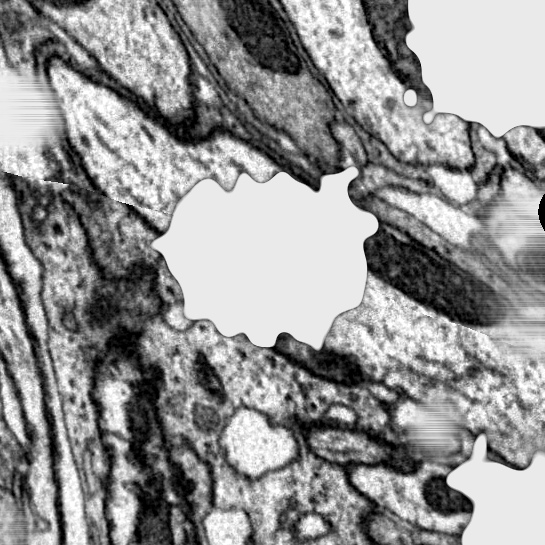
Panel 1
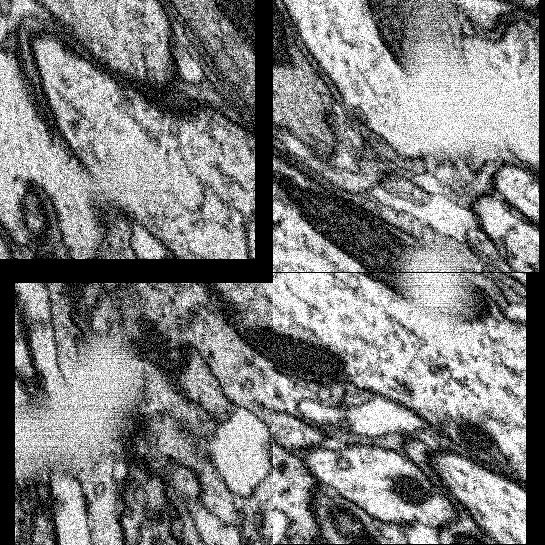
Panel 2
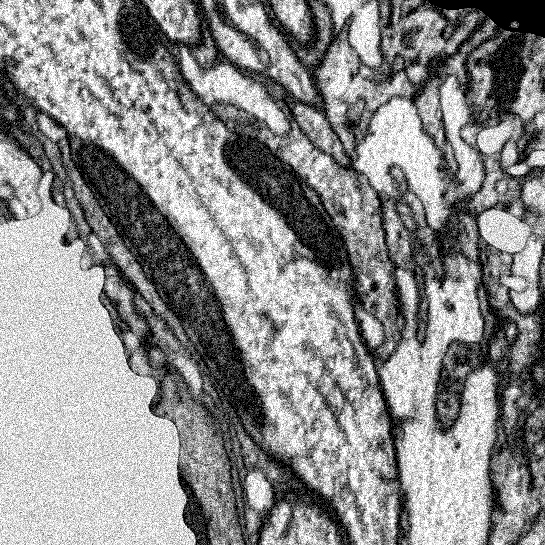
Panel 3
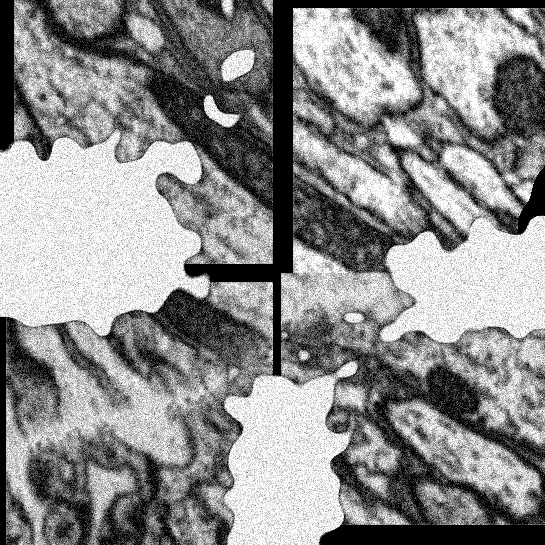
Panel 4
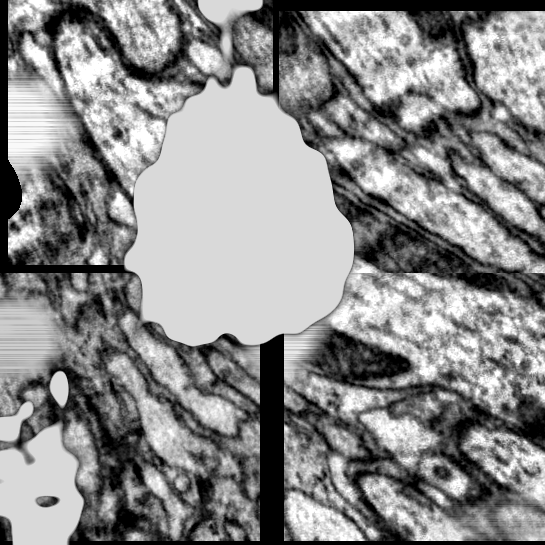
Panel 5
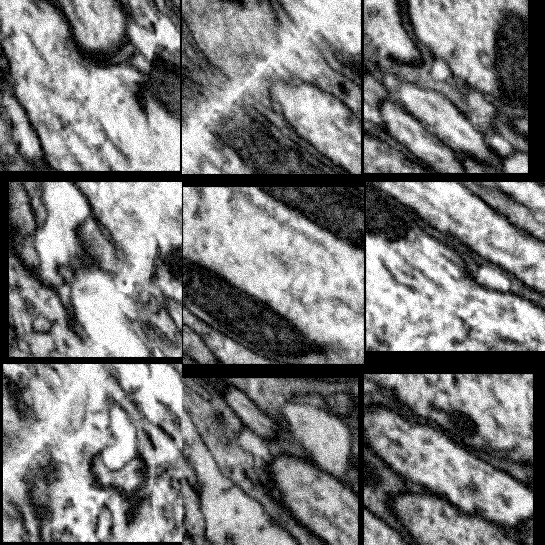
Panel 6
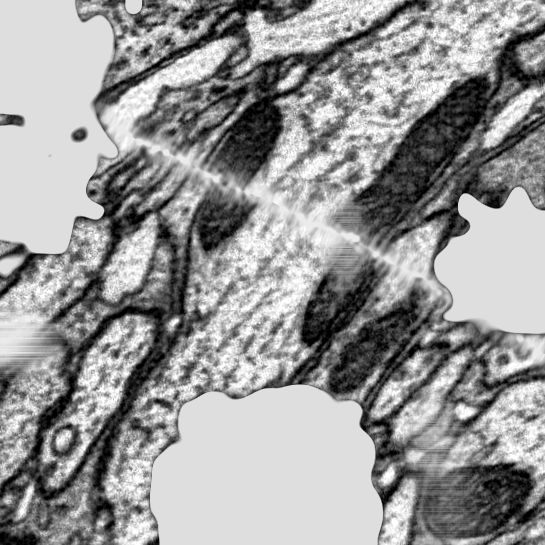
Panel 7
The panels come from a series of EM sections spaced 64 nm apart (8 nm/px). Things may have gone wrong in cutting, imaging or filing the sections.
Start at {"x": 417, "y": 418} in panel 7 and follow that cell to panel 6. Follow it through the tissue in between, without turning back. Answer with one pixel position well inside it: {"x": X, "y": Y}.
{"x": 436, "y": 113}

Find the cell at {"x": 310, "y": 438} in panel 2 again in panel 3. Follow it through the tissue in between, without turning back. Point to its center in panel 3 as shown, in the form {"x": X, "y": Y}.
{"x": 315, "y": 125}

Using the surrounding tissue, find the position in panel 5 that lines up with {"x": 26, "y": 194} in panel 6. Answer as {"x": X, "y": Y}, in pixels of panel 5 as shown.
{"x": 72, "y": 203}

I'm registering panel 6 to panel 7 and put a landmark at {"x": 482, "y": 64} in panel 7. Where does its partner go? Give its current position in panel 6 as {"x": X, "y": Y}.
{"x": 101, "y": 74}

